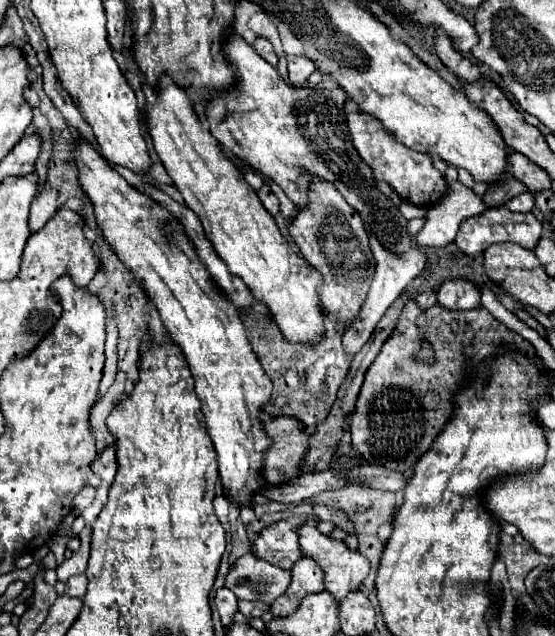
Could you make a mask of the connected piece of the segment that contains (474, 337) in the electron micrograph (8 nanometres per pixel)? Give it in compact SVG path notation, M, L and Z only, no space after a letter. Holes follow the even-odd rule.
M410 301L400 315L396 331L370 365L358 395L356 411L350 417L352 447L360 459L400 473L414 467L448 423L454 411L452 395L460 387L458 383L462 383L464 371L470 367L470 357L472 365L484 363L502 341L516 343L516 349L524 351L528 357L536 355L534 347L526 339L496 321L484 307L454 313L434 305L422 311L416 301ZM424 343L434 351L432 363L428 363L428 359L418 359Z

